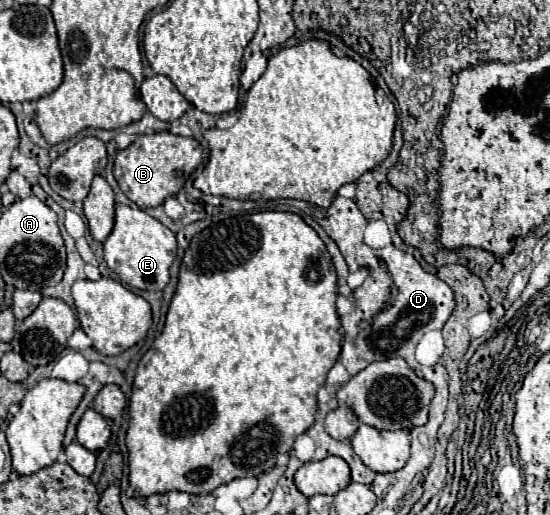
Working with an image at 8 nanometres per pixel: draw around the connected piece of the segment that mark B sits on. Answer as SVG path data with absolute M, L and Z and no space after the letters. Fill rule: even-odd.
M161 131L153 135L139 135L131 147L117 151L113 175L121 191L141 209L157 207L163 205L167 197L177 195L183 189L185 181L197 169L201 159L203 159L203 149L197 139L179 137L169 131Z

